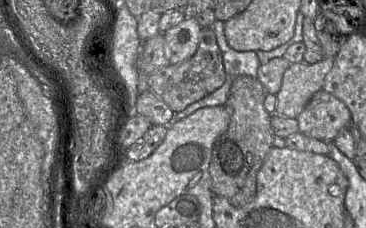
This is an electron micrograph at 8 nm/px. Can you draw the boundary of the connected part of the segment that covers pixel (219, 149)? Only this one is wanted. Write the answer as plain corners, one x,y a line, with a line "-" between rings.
240,75
232,79
226,105
231,109
228,128
214,142
209,174
214,196
223,196
234,207
242,207
256,195
257,174
273,147
271,114
265,109
268,94
257,77

